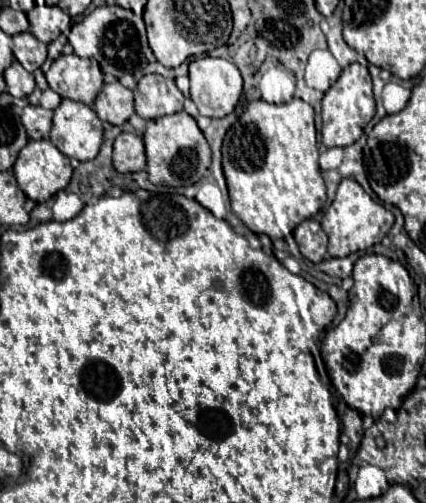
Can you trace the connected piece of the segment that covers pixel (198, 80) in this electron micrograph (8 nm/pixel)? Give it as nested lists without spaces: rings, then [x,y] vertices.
[[[201,57],[189,63],[189,79],[191,79],[191,99],[197,105],[199,113],[205,117],[221,119],[233,113],[235,105],[239,103],[239,97],[243,93],[243,79],[237,69],[227,59],[215,59],[215,57]]]

